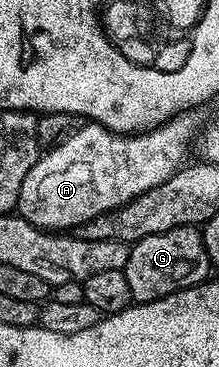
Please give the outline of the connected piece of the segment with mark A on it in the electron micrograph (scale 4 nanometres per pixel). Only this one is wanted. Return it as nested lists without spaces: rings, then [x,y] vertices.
[[[193,111],[178,113],[170,121],[164,121],[157,129],[148,129],[146,133],[136,135],[113,133],[101,125],[87,123],[63,144],[52,146],[38,156],[31,171],[27,171],[27,179],[23,179],[16,212],[24,221],[30,221],[36,229],[73,231],[76,230],[73,229],[76,225],[77,228],[83,227],[101,213],[109,213],[131,203],[139,195],[151,191],[151,187],[159,187],[159,183],[171,179],[171,175],[179,172],[190,160],[189,148],[192,145],[194,148],[195,138],[203,125],[197,115]]]

